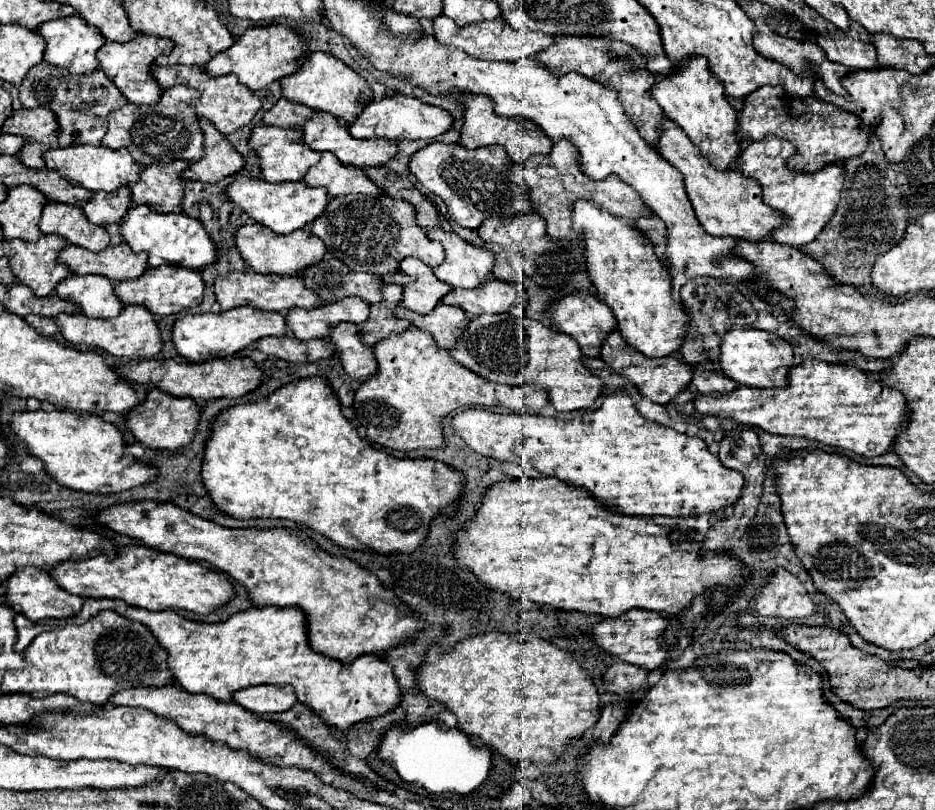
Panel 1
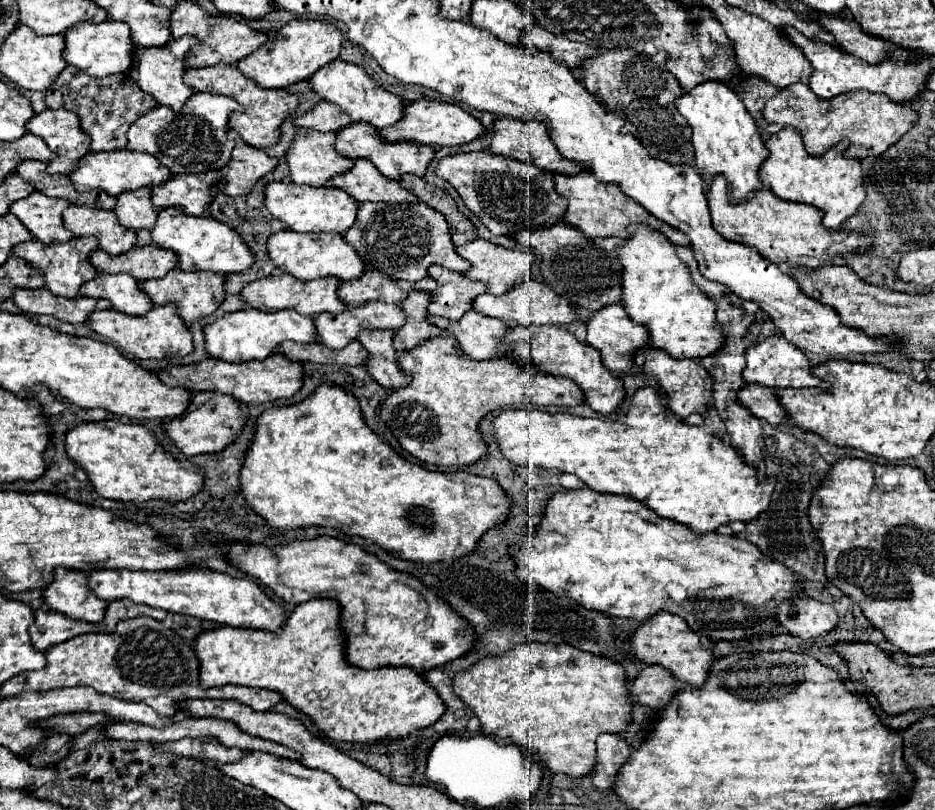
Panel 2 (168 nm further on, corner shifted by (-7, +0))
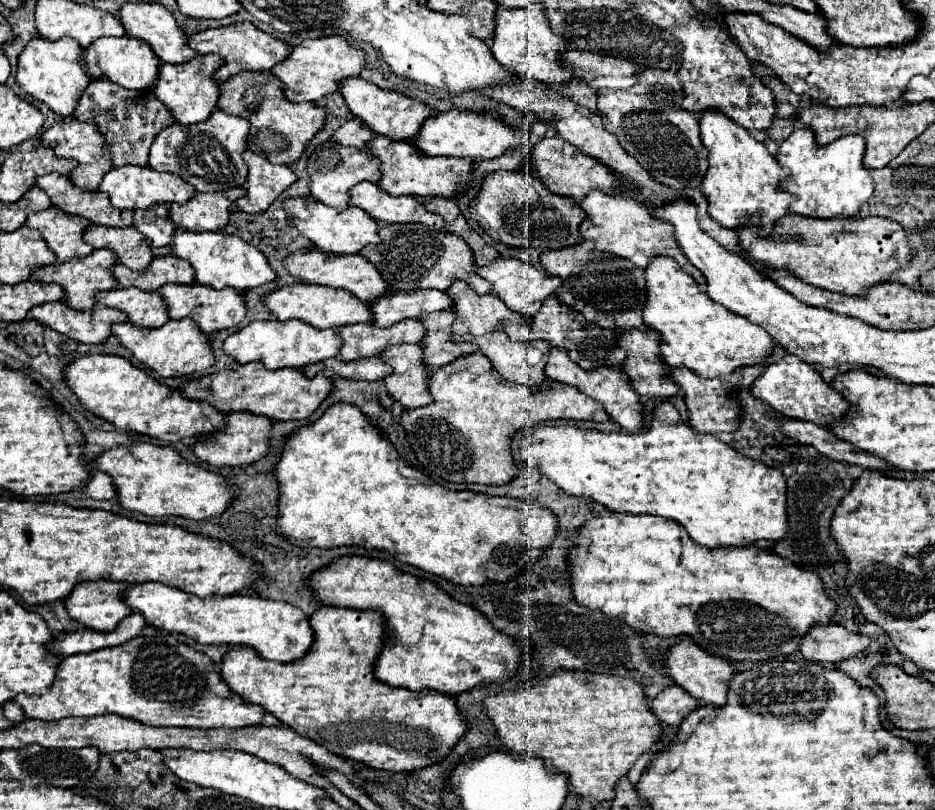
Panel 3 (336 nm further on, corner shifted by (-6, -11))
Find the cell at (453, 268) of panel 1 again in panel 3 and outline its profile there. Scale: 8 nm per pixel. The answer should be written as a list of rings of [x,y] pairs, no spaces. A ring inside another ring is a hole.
[[[497,259],[487,267],[477,267],[477,273],[493,285],[493,295],[501,297],[501,301],[509,309],[525,317],[533,317],[541,309],[543,301],[561,287],[561,277],[553,277],[545,271],[539,271],[531,263],[525,263],[521,259]]]

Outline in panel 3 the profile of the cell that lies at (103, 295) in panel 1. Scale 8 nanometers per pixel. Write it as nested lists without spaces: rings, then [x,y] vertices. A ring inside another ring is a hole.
[[[113,289],[97,293],[97,301],[121,309],[129,315],[129,321],[139,327],[161,327],[169,321],[167,305],[159,293],[147,293],[139,289]]]

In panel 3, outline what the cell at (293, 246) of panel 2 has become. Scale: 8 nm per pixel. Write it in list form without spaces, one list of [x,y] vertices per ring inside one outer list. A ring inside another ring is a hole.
[[[303,249],[303,251],[289,255],[285,259],[285,267],[291,275],[297,275],[305,283],[351,291],[363,303],[373,303],[373,299],[379,299],[381,295],[389,293],[389,285],[381,279],[381,273],[377,271],[377,267],[373,267],[373,263],[369,263],[361,255],[333,255],[333,253],[325,253],[319,249]]]

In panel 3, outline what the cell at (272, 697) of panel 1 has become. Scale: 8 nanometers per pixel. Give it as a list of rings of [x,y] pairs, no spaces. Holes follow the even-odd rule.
[[[169,631],[147,633],[147,637],[135,637],[129,643],[99,649],[93,653],[79,653],[73,657],[65,657],[57,669],[53,687],[45,695],[17,695],[13,699],[19,703],[27,717],[41,721],[59,721],[71,715],[77,717],[95,717],[117,713],[129,719],[141,719],[141,723],[153,727],[197,727],[197,729],[213,729],[213,727],[229,727],[241,729],[249,725],[259,725],[263,717],[263,707],[245,701],[237,693],[233,693],[223,681],[217,665],[205,655],[195,651],[193,647],[179,643],[175,635]]]

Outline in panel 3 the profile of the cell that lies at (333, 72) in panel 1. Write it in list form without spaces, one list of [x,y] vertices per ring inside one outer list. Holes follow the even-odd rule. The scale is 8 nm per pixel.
[[[351,77],[351,79],[345,79],[341,83],[341,95],[345,97],[345,103],[347,107],[351,109],[351,113],[359,119],[363,119],[377,135],[385,135],[389,139],[403,139],[403,141],[411,141],[419,129],[423,127],[423,121],[429,119],[435,111],[425,105],[423,101],[419,99],[413,99],[413,97],[407,97],[403,93],[397,93],[397,91],[387,91],[387,89],[381,89],[377,87],[375,83],[371,81],[365,81],[361,77]]]

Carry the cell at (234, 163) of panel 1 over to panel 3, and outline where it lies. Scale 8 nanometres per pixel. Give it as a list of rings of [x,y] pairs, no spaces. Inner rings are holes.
[[[245,151],[243,159],[249,167],[245,183],[247,195],[239,199],[237,205],[245,213],[263,213],[291,183],[297,181],[297,175],[287,165],[273,165],[253,151]]]

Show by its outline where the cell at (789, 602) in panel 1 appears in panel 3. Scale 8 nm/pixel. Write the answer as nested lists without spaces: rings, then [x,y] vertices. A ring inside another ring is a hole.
[[[827,625],[827,627],[813,627],[803,639],[799,651],[807,661],[835,665],[839,661],[851,659],[863,653],[869,647],[871,639],[865,635],[857,635],[847,631],[841,625]]]

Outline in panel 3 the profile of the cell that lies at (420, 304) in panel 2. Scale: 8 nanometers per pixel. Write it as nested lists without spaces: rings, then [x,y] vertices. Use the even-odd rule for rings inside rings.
[[[437,311],[431,315],[421,315],[421,323],[427,327],[427,335],[423,341],[423,361],[427,363],[427,367],[437,369],[445,363],[453,363],[453,359],[461,355],[477,351],[475,345],[471,345],[469,349],[457,349],[455,343],[451,343],[451,325],[455,323],[455,319],[455,311]]]

